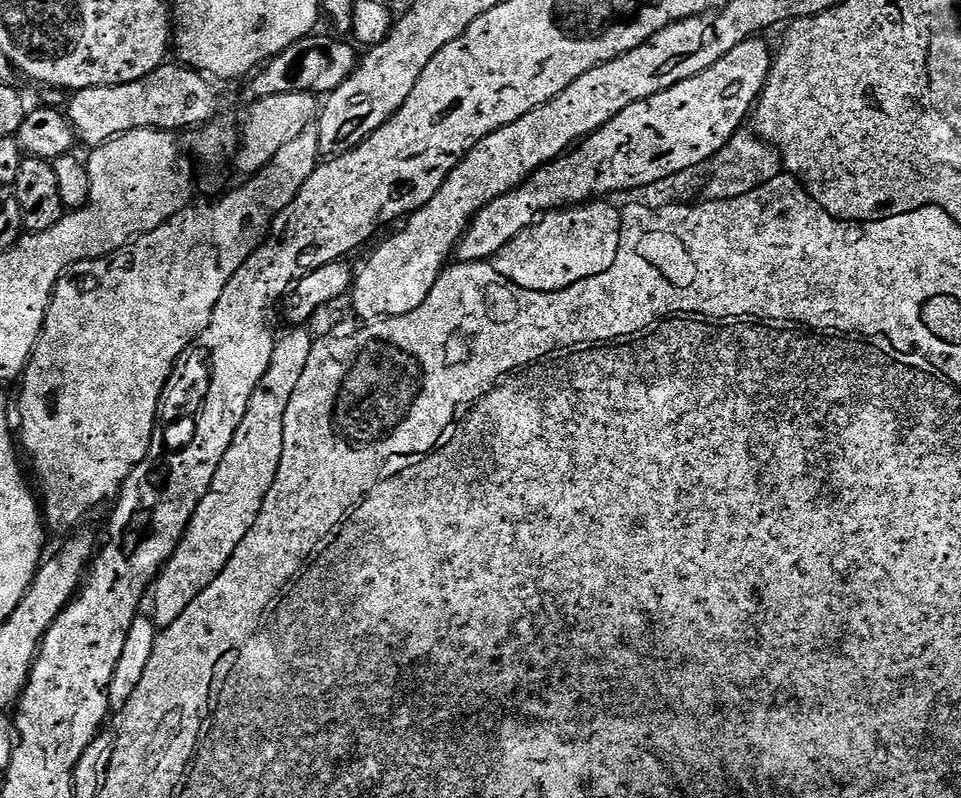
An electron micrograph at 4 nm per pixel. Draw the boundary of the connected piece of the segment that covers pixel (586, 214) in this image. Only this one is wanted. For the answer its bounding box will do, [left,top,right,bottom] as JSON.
[494,202,621,292]

